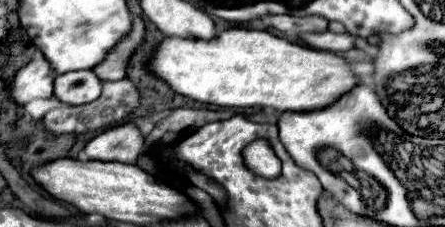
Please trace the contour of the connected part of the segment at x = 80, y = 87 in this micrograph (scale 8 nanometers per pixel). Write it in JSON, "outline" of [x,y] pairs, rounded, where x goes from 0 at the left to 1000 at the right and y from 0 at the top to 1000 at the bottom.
{"outline":[[[209,308],[133,326],[124,352],[124,432],[146,458],[196,458],[227,423],[231,361]]]}

